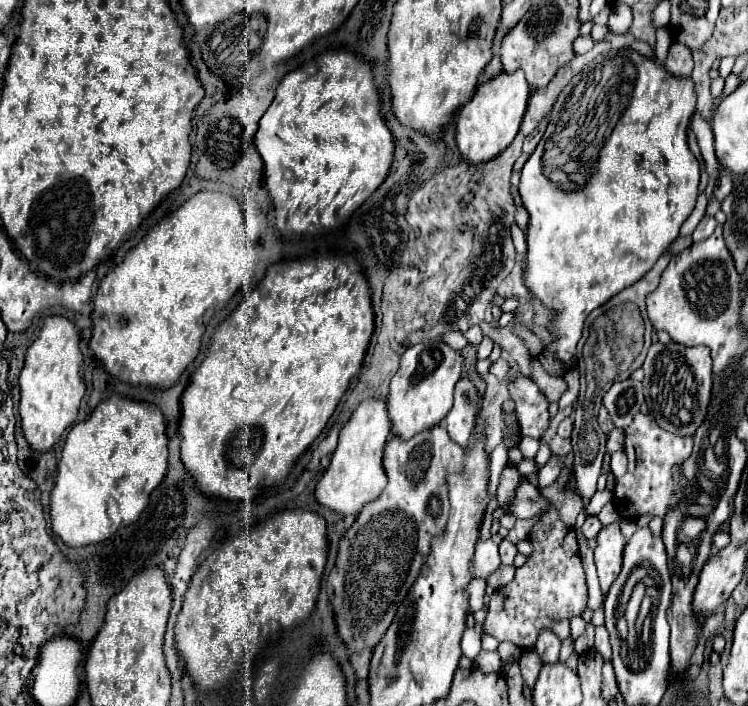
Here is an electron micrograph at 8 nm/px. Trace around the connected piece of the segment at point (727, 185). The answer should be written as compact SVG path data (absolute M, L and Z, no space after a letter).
M720 172L720 178L718 178L718 184L716 184L716 188L714 188L714 196L722 202L722 198L728 194L732 190L732 178L730 178L730 174L728 172Z

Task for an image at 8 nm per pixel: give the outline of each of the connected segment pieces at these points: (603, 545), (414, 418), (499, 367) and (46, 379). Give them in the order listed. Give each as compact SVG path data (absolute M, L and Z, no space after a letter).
M618 522L602 528L600 534L598 534L598 538L596 538L594 560L596 560L596 568L598 568L600 588L602 588L604 594L608 594L612 582L620 574L624 544L626 544L626 540L624 540L624 536L620 532Z
M420 342L410 346L402 358L400 368L390 382L388 416L392 422L392 436L408 440L440 424L452 410L452 392L462 376L462 356L444 342Z
M498 358L496 362L492 362L490 366L490 372L494 372L500 380L508 380L508 374L510 374L510 366L504 358Z
M48 316L44 328L26 352L24 368L20 372L20 418L22 434L32 450L52 450L64 430L78 418L78 408L86 386L82 378L80 334L72 322L62 316Z

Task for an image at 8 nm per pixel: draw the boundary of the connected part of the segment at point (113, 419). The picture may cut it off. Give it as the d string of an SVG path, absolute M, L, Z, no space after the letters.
M110 396L100 402L88 420L72 426L66 436L62 458L58 462L56 484L50 492L50 520L52 530L70 548L100 544L112 538L118 528L132 524L140 518L150 502L152 490L162 482L168 460L166 422L154 404L142 404L120 396Z

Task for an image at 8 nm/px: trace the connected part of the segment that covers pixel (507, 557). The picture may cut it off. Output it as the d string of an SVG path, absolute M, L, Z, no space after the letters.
M504 538L504 540L500 542L500 558L502 558L502 562L504 562L504 564L512 564L512 560L514 560L516 554L518 554L516 544L514 544L512 540Z

